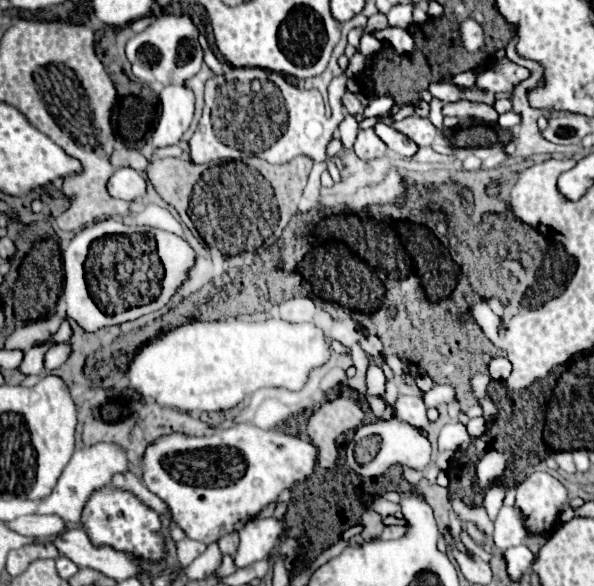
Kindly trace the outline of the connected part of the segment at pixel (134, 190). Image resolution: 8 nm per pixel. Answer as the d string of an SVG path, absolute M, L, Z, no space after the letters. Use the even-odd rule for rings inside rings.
M118 168L108 180L108 194L120 200L138 200L146 194L146 180L132 168Z

